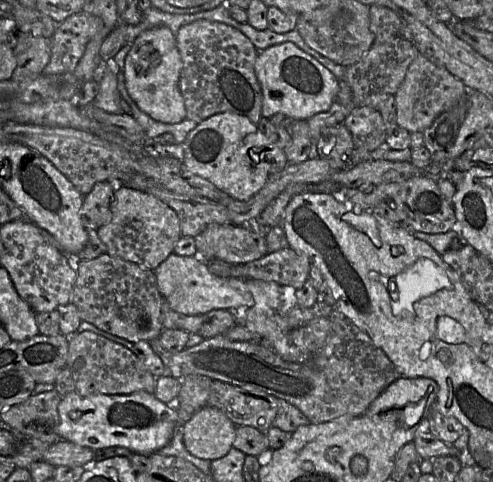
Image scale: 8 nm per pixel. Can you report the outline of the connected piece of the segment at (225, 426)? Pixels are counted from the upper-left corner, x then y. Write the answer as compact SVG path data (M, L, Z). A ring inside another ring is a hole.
M201 408L181 424L183 442L195 457L213 461L233 447L237 425L220 409Z

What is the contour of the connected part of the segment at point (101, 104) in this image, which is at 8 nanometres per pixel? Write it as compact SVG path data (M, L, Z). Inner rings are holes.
M112 58L107 61L107 68L99 82L99 91L93 104L108 113L129 113L129 107L117 87L119 66Z

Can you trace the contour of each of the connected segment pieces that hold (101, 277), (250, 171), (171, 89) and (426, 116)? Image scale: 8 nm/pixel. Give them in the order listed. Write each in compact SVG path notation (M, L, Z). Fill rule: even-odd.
M106 253L90 260L74 260L74 258L71 260L74 262L76 271L71 303L77 307L82 320L132 342L150 342L158 339L164 329L162 323L163 297L157 287L154 271Z
M224 112L198 123L182 144L185 168L211 182L231 198L247 201L258 193L270 176L269 162L261 159L265 135L246 116Z
M168 27L146 29L129 44L122 69L126 89L139 109L154 120L176 124L186 119L185 104L179 89L182 65L175 35Z
M421 54L409 65L405 77L394 95L397 124L410 133L423 132L437 116L455 107L466 108L470 90L464 83Z

